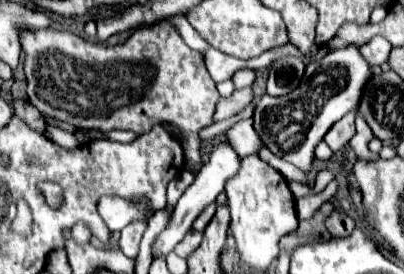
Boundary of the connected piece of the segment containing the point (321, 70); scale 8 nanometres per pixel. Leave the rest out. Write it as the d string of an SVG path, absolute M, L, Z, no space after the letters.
M357 46L331 50L321 62L311 62L301 84L279 98L263 94L253 110L253 128L261 142L279 158L291 162L305 174L313 170L315 146L323 140L329 128L347 112L355 112L365 84L371 78L371 68L359 54Z

